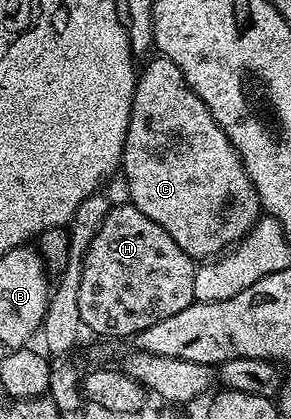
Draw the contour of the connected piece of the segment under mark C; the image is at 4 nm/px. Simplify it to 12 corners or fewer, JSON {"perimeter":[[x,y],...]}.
{"perimeter":[[179,66],[137,78],[128,199],[205,262],[257,225],[235,146]]}

